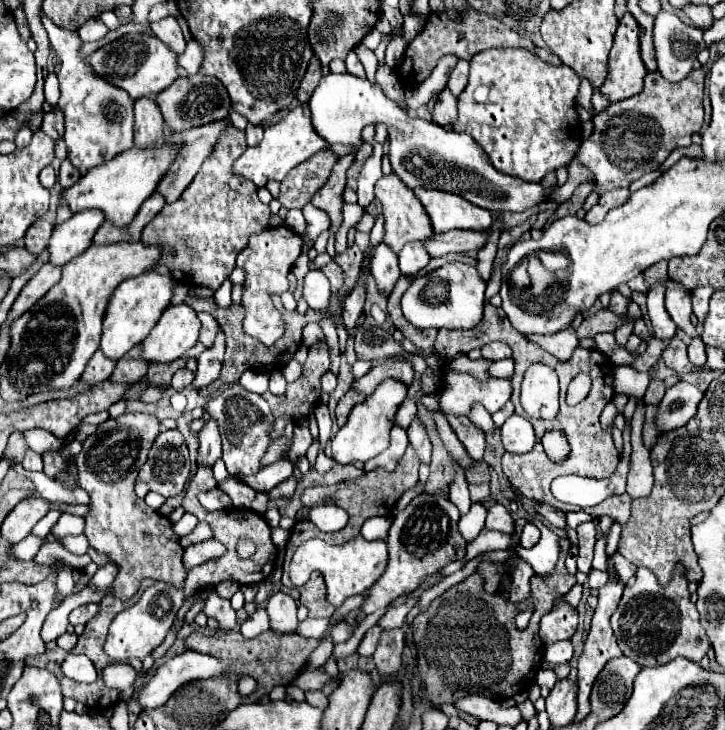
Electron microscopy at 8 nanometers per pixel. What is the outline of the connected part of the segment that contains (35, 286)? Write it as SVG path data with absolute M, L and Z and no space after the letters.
M45 264L21 290L19 298L15 300L11 312L9 312L9 320L19 318L23 312L27 312L39 298L43 298L57 282L61 280L61 268L55 264Z

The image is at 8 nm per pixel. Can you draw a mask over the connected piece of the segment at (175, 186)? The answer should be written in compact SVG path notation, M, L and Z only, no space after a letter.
M225 118L177 134L177 138L183 138L183 150L179 152L179 158L175 158L175 162L171 164L171 170L167 170L167 174L163 176L163 182L159 182L157 186L157 192L163 194L167 202L175 202L191 184L203 162L213 154L217 140L229 124L231 122Z

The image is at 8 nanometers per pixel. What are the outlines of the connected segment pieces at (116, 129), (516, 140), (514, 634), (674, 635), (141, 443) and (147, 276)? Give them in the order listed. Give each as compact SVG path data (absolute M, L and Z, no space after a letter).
M43 16L41 20L49 34L51 46L61 60L61 68L57 72L61 98L57 108L65 116L63 140L67 142L67 158L79 170L79 174L85 174L87 170L109 162L111 158L133 146L133 98L125 90L113 86L93 72L87 58L81 56L83 40L77 32L57 28L47 16Z
M485 50L471 60L471 74L467 88L459 94L459 118L453 124L455 132L465 132L487 152L495 170L521 178L525 182L539 182L547 172L569 166L575 158L583 138L581 120L577 114L577 94L581 78L567 66L553 66L533 56L529 50Z
M563 538L563 540L559 540L559 544L561 544L561 552L559 552L559 560L557 560L553 576L549 576L549 578L533 576L533 580L531 580L531 594L529 594L527 602L531 602L535 606L535 612L525 630L519 632L515 628L513 618L515 618L517 606L513 602L505 600L503 592L489 594L485 590L485 582L483 582L481 574L469 576L461 584L451 586L439 598L435 598L425 612L415 616L413 636L415 636L415 646L417 646L417 676L421 676L421 680L425 682L427 696L431 694L433 706L439 708L441 704L455 704L457 700L465 698L465 694L505 700L505 698L513 698L517 694L527 692L535 684L535 676L541 670L543 650L545 650L545 642L539 636L539 622L551 610L553 600L557 596L561 596L563 592L569 592L577 582L575 576L569 576L565 570L565 558L569 554L571 542L569 542L569 538Z
M677 566L673 580L667 586L659 586L655 574L647 568L639 568L635 578L635 584L625 588L623 598L611 616L611 626L621 652L641 666L667 664L677 656L699 662L709 650L709 638L699 624L699 612L695 604L689 600L683 566Z
M125 412L119 418L111 418L103 424L97 426L95 434L91 434L85 442L83 442L83 450L77 454L77 470L79 470L79 486L83 490L89 492L91 496L91 512L85 516L85 536L89 540L89 544L97 550L103 552L111 558L111 562L119 568L119 574L113 582L113 586L109 588L109 592L113 592L115 596L119 596L121 600L129 600L137 588L139 582L143 578L153 578L153 580L165 580L171 584L181 586L187 572L181 564L181 552L179 552L179 538L173 534L171 530L171 522L169 518L161 516L157 510L151 510L141 498L137 498L137 494L133 492L135 480L137 480L137 472L143 466L143 462L147 460L149 448L153 444L153 440L157 438L157 434L161 432L161 420L153 414L145 414L145 412Z
M149 270L135 278L123 280L117 286L117 290L111 296L111 302L107 306L107 314L103 320L103 336L101 336L101 346L99 346L103 350L103 354L107 354L107 358L119 360L135 344L145 340L145 336L157 324L161 312L171 304L175 284L177 282L171 274L159 274L157 270Z

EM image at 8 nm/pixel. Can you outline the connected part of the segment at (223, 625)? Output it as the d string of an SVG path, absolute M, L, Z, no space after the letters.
M215 592L205 600L205 606L203 606L203 612L209 616L209 618L215 618L219 622L219 628L229 632L233 630L233 624L235 624L235 612L233 612L233 606L229 600L223 600L219 598Z

